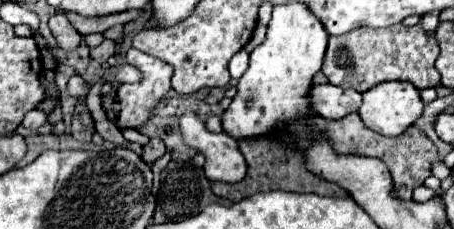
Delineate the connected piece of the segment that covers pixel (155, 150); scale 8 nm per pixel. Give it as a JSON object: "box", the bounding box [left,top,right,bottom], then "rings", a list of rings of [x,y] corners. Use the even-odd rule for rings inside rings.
{"box":[141,137,165,163],"rings":[[[153,137],[153,139],[149,139],[147,145],[143,145],[141,157],[143,157],[147,163],[155,163],[163,153],[165,153],[165,143],[163,143],[159,137]]]}

